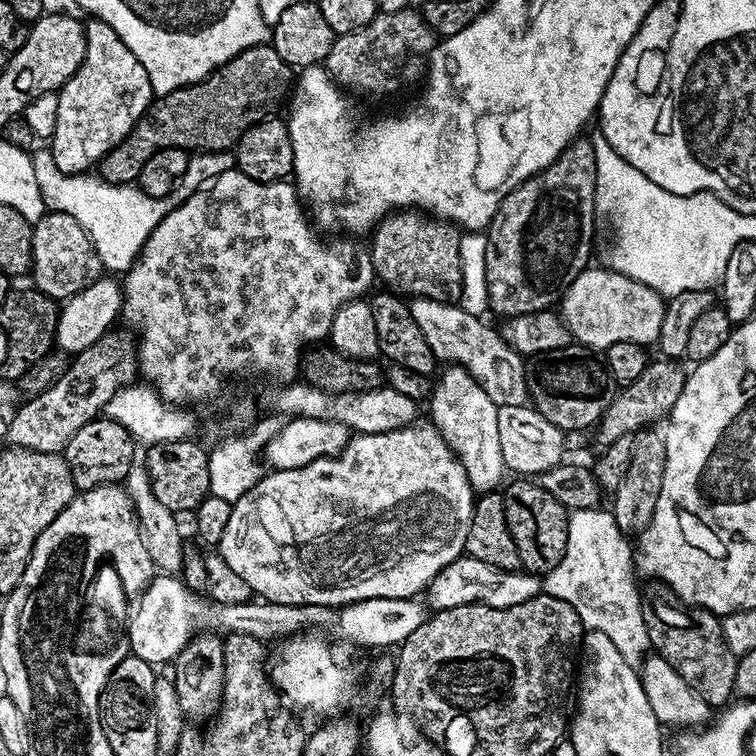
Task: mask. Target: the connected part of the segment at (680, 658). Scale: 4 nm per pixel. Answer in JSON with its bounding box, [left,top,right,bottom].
[640,579,738,706]

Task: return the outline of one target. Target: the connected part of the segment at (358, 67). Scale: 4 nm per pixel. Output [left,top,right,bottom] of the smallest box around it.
[326,8,438,96]

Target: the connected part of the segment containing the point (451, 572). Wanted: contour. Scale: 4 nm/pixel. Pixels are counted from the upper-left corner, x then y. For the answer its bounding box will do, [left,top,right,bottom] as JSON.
[430,554,542,610]

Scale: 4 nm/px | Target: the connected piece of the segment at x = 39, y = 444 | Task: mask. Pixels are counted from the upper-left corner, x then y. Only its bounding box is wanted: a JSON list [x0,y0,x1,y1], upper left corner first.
[7,334,137,453]

